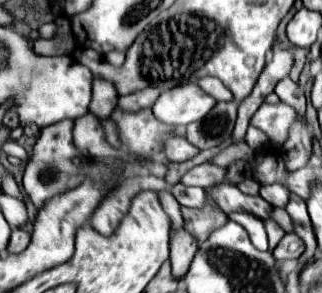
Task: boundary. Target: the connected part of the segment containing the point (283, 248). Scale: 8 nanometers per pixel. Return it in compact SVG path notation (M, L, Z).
M285 234L279 246L273 250L275 260L297 260L305 252L305 242L297 234Z

